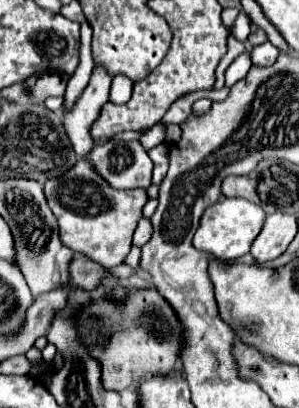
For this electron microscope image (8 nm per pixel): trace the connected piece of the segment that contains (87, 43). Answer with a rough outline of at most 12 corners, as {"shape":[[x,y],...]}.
{"shape":[[80,24],[79,65],[69,79],[65,105],[69,109],[87,87],[91,71],[92,28]]}

